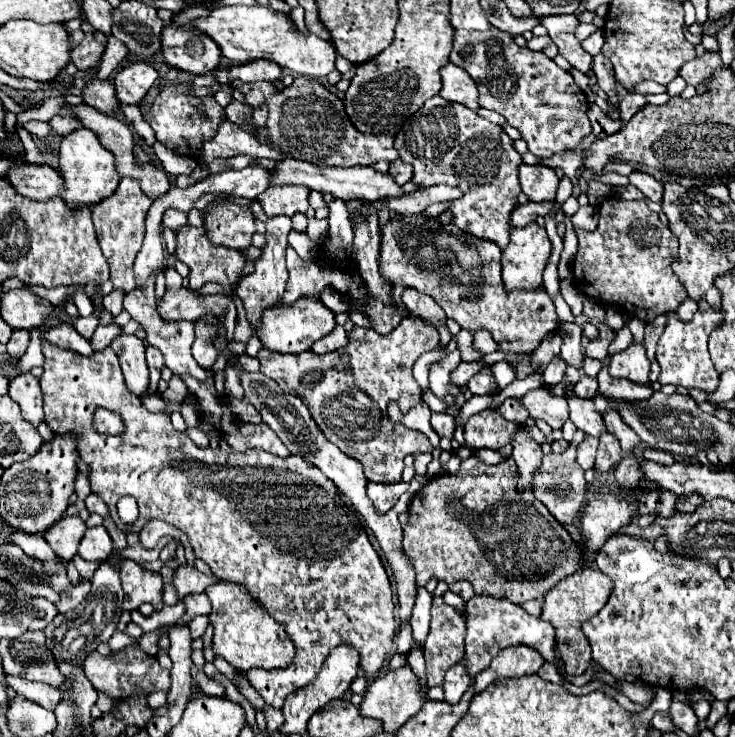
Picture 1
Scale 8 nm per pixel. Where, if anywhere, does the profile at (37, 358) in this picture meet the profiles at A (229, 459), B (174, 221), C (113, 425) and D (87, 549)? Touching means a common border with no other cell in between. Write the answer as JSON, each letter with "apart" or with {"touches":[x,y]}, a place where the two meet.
{"A":{"touches":[42,353]},"B":"apart","C":"apart","D":"apart"}

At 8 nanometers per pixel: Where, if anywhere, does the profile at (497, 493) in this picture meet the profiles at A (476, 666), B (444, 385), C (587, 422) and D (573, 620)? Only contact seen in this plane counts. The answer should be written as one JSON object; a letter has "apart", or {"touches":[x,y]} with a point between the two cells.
{"A":{"touches":[499,598]},"B":"apart","C":"apart","D":{"touches":[562,579]}}

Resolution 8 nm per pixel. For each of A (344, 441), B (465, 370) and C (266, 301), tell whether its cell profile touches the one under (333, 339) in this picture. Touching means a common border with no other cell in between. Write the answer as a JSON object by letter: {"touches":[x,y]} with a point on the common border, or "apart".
{"A":{"touches":[331,351]},"B":"apart","C":"apart"}

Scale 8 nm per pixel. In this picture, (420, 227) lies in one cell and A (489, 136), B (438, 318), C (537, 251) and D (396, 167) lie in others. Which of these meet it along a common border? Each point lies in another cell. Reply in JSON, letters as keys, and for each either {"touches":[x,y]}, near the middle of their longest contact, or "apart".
{"A":{"touches":[477,237]},"B":{"touches":[425,293]},"C":{"touches":[515,288]},"D":"apart"}

